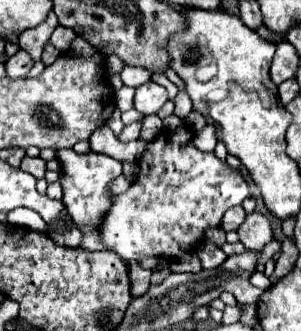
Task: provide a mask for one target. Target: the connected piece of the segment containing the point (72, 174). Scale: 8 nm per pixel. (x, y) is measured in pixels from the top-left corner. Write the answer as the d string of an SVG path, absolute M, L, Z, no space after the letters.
M56 149L56 159L60 161L62 167L60 175L60 183L64 189L62 203L68 209L72 221L82 231L82 241L78 247L88 251L106 251L106 245L102 245L98 233L104 213L108 213L108 205L112 205L112 193L108 191L108 183L122 173L122 163L104 153L78 155L74 149Z

